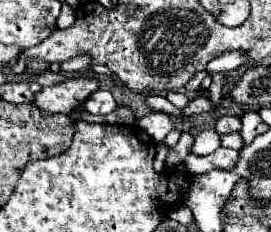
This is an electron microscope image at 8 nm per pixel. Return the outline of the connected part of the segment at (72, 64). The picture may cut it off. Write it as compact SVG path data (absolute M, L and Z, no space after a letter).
M87 55L71 57L71 59L67 59L67 61L61 63L61 69L65 73L69 73L69 71L81 71L81 69L87 69L87 67L91 67L91 57L87 57Z

